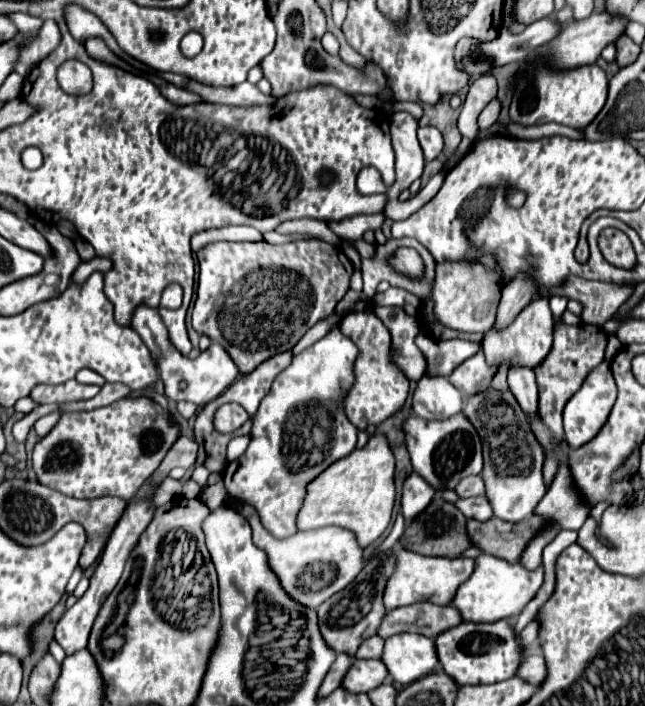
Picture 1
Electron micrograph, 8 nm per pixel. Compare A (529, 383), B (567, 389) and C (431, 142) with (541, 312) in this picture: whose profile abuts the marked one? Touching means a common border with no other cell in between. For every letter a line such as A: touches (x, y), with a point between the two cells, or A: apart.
A: touches (521, 367)
B: touches (550, 350)
C: apart

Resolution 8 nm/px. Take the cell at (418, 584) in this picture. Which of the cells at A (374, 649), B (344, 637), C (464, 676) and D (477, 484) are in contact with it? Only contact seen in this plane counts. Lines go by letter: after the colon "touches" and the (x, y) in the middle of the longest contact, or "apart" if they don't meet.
A: apart
B: touches (389, 579)
C: apart
D: apart

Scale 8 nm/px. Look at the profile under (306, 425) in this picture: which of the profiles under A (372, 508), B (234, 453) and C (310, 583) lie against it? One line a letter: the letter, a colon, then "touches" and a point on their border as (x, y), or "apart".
A: touches (316, 478)
B: touches (246, 447)
C: touches (263, 525)

